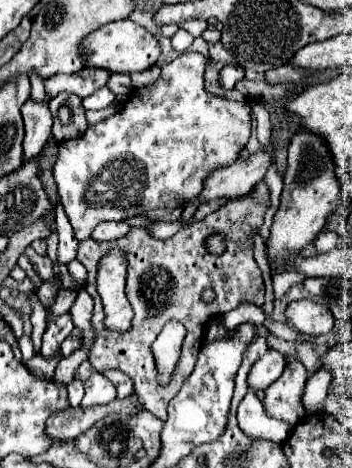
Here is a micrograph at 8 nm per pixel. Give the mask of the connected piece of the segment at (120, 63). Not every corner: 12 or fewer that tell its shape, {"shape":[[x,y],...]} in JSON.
{"shape":[[130,19],[86,37],[88,67],[144,71],[162,53],[158,39]]}

